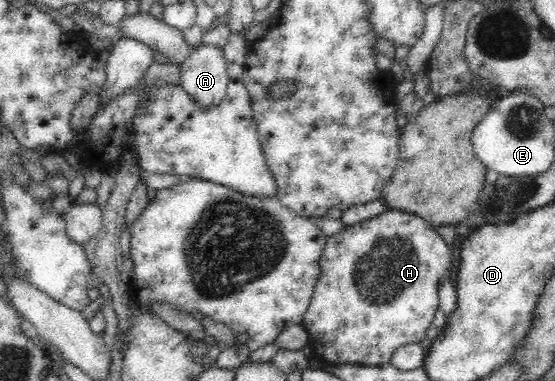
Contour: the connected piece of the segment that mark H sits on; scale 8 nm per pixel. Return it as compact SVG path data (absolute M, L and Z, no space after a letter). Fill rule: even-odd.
M390 208L378 217L347 226L338 236L329 237L320 259L320 279L302 319L317 360L332 364L388 365L398 346L421 341L439 307L439 279L452 277L455 271L455 251L450 250L436 231L425 219Z

